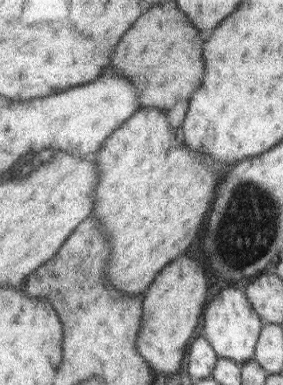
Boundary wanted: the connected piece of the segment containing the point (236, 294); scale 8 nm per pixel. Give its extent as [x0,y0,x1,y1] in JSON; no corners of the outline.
[204,287,267,364]

